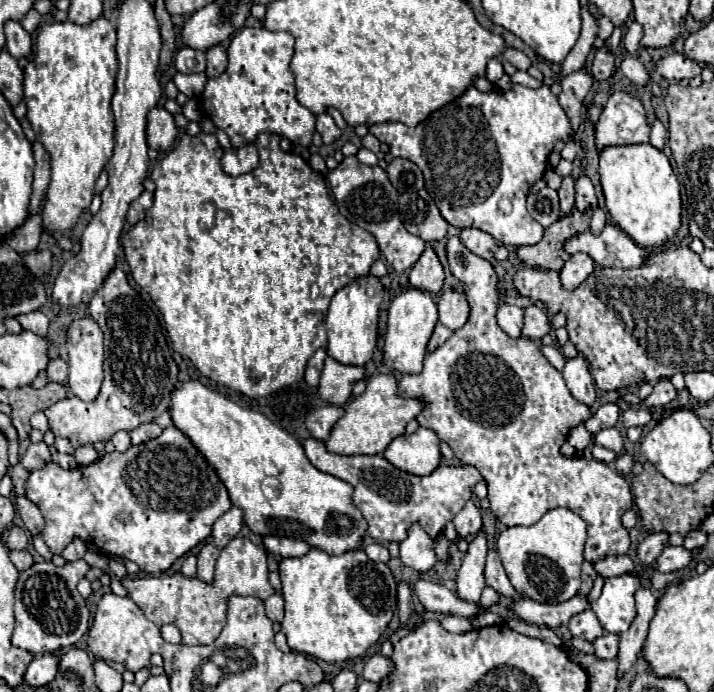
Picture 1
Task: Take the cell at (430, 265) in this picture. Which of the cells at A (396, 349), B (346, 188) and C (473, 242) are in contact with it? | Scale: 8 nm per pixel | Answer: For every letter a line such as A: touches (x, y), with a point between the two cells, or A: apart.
A: touches (423, 290)
B: touches (419, 257)
C: apart

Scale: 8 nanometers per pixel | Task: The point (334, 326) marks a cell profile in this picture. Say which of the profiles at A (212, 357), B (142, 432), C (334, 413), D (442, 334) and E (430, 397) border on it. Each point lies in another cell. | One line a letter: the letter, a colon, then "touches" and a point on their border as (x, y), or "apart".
A: touches (331, 300)
B: apart
C: apart
D: apart
E: apart

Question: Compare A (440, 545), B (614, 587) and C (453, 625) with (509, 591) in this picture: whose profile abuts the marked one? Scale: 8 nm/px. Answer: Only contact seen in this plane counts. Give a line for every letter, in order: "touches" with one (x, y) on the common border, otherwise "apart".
A: apart
B: apart
C: apart

